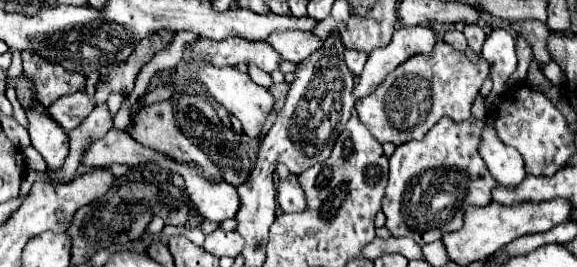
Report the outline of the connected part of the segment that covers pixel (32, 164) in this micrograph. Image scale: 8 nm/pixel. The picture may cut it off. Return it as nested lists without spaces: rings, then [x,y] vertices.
[[[29,145],[23,151],[24,162],[27,168],[36,170],[36,171],[46,171],[47,166],[42,158],[42,156],[37,152],[37,150],[32,146]]]

